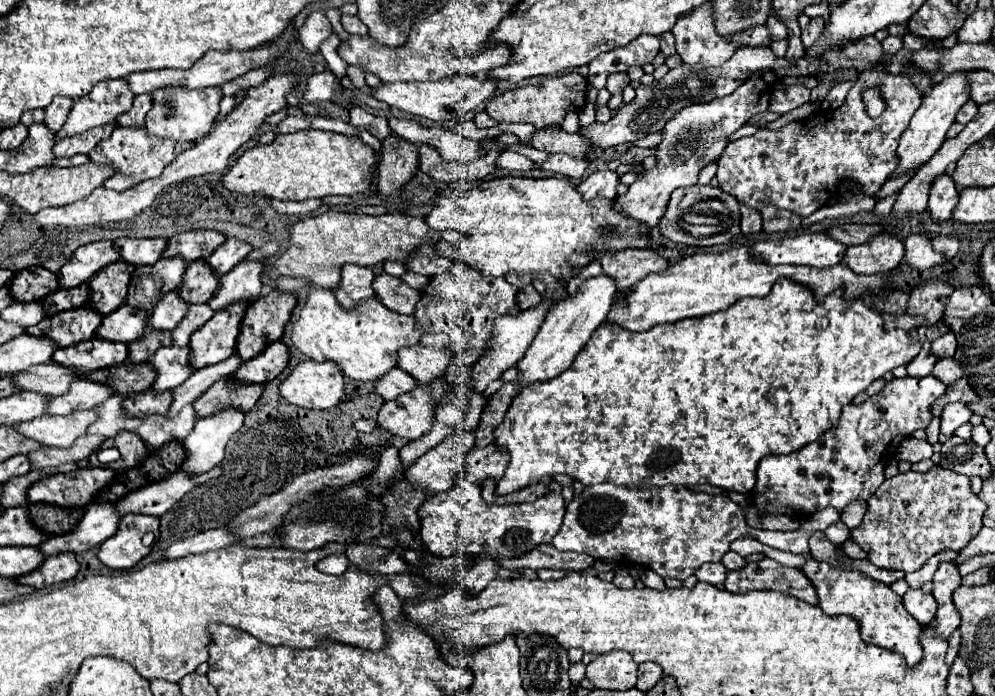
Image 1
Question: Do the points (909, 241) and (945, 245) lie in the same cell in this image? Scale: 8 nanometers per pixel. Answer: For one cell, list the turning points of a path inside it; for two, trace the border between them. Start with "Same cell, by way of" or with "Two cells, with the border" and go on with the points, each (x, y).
Two cells, with the border (930, 236), (933, 249), (937, 253), (947, 256), (950, 260)

